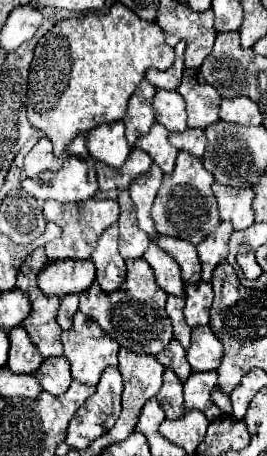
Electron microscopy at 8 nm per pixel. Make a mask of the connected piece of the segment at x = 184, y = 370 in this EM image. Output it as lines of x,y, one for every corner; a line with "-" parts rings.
175,339
159,355
155,355
155,357
157,357
157,361
161,365
173,369
181,381
185,381
191,375
191,365
185,359
185,349

